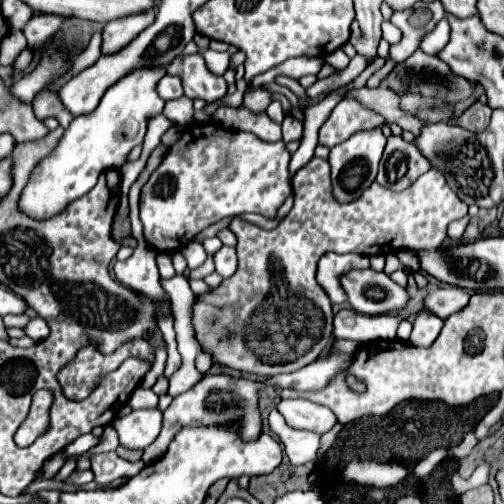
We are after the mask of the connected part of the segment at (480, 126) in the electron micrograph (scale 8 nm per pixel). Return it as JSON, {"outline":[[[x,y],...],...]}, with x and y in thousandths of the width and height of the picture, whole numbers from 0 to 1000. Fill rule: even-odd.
{"outline":[[[940,204],[940,208],[921,224],[921,232],[913,232],[913,236],[901,232],[893,244],[913,248],[913,252],[921,252],[921,256],[929,256],[929,260],[960,260],[960,256],[968,252],[968,244],[972,244],[972,228],[976,228],[976,216],[972,216],[968,208]]]}

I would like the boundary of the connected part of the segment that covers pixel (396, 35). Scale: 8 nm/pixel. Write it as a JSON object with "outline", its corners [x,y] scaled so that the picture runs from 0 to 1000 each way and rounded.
{"outline":[[[762,42],[762,46],[758,46],[758,73],[762,73],[774,89],[794,85],[794,58],[782,54],[774,42]]]}

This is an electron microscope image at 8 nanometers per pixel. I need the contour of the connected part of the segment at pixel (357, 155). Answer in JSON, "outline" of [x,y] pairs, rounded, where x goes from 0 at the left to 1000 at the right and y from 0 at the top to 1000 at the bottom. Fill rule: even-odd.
{"outline":[[[734,256],[734,260],[710,260],[690,280],[655,296],[651,323],[659,335],[659,391],[671,403],[690,403],[698,395],[710,395],[718,379],[742,363],[762,288],[766,288],[766,272],[758,268],[758,260]]]}

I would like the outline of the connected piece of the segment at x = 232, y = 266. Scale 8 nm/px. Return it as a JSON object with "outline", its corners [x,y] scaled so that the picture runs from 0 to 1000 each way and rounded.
{"outline":[[[440,490],[425,506],[425,526],[429,526],[429,542],[437,542],[444,554],[460,550],[468,542],[468,498],[460,490]]]}

